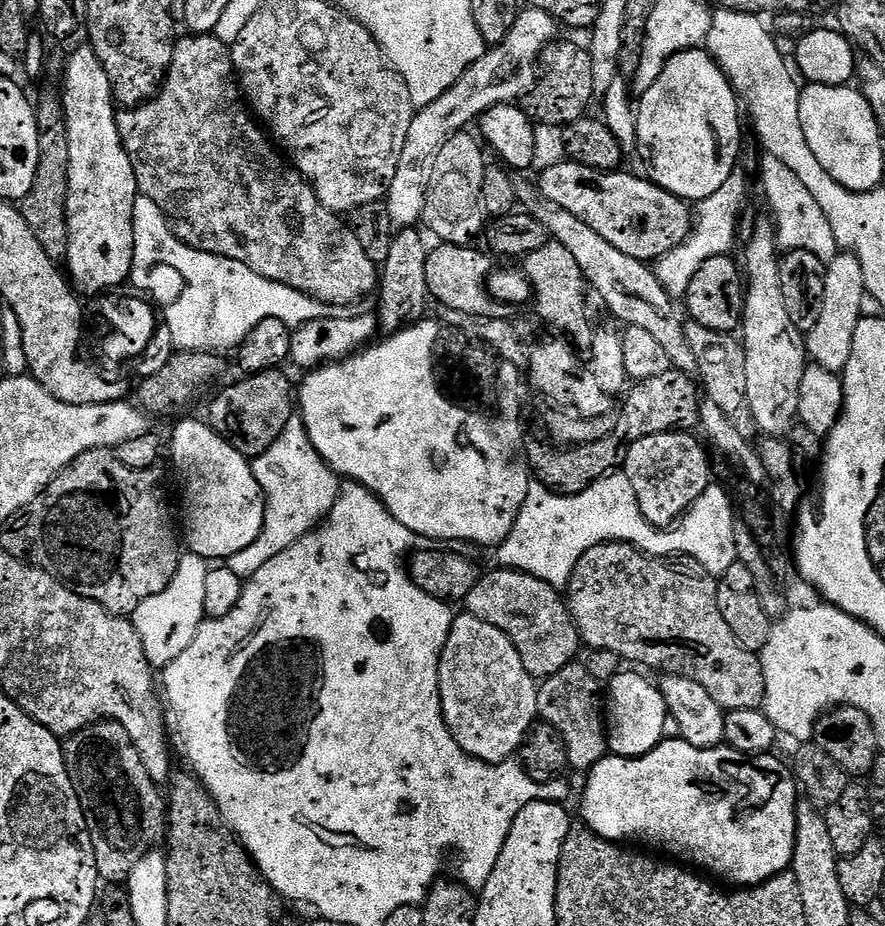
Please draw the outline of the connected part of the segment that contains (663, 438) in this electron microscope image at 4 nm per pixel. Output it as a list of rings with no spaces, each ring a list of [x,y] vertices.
[[[677,430],[647,436],[638,442],[634,442],[634,446],[630,446],[630,450],[624,459],[622,472],[633,483],[642,514],[658,529],[667,530],[673,527],[683,517],[684,513],[692,507],[692,503],[713,483],[712,468],[708,465],[709,449],[703,443],[700,445],[692,435],[691,431]]]

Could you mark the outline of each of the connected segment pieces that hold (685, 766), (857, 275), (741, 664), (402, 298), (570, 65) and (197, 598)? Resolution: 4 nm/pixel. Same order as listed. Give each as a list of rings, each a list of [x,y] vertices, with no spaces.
[[[665,738],[660,741],[660,745],[654,750],[650,750],[645,756],[613,756],[611,754],[598,761],[587,773],[588,789],[584,792],[584,820],[583,823],[597,832],[602,838],[615,840],[617,842],[632,842],[628,840],[641,840],[644,844],[649,844],[652,848],[661,848],[664,852],[669,852],[669,857],[680,862],[687,862],[713,877],[725,876],[728,880],[733,880],[736,886],[755,886],[764,884],[770,878],[774,878],[779,872],[787,872],[792,867],[792,856],[796,850],[796,806],[798,803],[798,781],[793,769],[788,768],[776,757],[776,754],[749,754],[739,752],[731,746],[721,746],[718,748],[699,748],[692,746],[683,738]]]
[[[841,251],[827,265],[826,294],[822,302],[822,318],[807,333],[809,357],[817,364],[823,364],[831,372],[843,373],[850,362],[850,354],[854,350],[854,330],[858,330],[858,322],[865,315],[864,300],[866,287],[864,284],[863,264],[859,257],[850,252]]]
[[[610,541],[605,544],[594,546],[582,554],[578,566],[572,575],[572,581],[568,583],[566,589],[566,603],[572,611],[572,617],[576,622],[576,628],[580,631],[581,641],[589,649],[610,650],[618,654],[624,662],[633,660],[636,664],[645,664],[648,668],[661,668],[664,674],[675,674],[686,676],[689,680],[697,680],[706,690],[710,690],[710,698],[718,702],[718,706],[725,710],[746,710],[747,708],[760,708],[764,703],[764,666],[761,657],[752,652],[749,648],[744,648],[742,642],[730,630],[726,618],[722,618],[722,610],[718,604],[718,580],[711,576],[704,568],[703,564],[692,559],[691,556],[649,556],[648,553],[635,548],[633,544],[626,544],[622,541]]]
[[[416,226],[401,227],[393,235],[390,254],[382,262],[382,275],[378,280],[380,324],[388,334],[409,328],[411,324],[417,324],[429,315],[430,293],[426,280],[426,262],[430,244],[424,241],[425,233],[420,233],[420,230]]]
[[[562,40],[553,42],[544,49],[542,71],[530,97],[531,115],[541,125],[542,123],[561,124],[561,126],[573,124],[576,120],[585,119],[587,112],[584,111],[592,102],[594,103],[594,73],[589,49],[584,46],[579,48],[568,40]]]
[[[192,558],[183,565],[182,571],[174,578],[174,582],[162,594],[154,594],[154,598],[150,598],[145,604],[140,607],[139,615],[144,616],[144,621],[139,621],[138,627],[141,633],[149,634],[153,632],[154,635],[160,636],[162,643],[168,647],[167,655],[169,657],[182,654],[190,646],[190,642],[194,642],[194,638],[198,634],[201,624],[206,619],[204,610],[204,591],[206,590],[207,574],[209,572],[209,565],[199,558]]]

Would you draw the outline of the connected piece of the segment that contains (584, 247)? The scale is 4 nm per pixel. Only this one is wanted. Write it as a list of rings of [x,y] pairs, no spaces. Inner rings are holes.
[[[521,183],[516,189],[516,198],[527,215],[538,219],[557,243],[566,246],[568,251],[574,254],[585,281],[591,287],[594,286],[609,310],[622,321],[623,325],[640,326],[653,334],[654,338],[666,347],[675,369],[689,374],[697,371],[694,344],[688,341],[688,332],[684,329],[685,309],[668,295],[649,263],[623,254],[622,250],[612,246],[606,238],[590,228],[578,216],[574,216],[572,212],[558,206],[557,203],[550,202],[540,191],[537,183]]]

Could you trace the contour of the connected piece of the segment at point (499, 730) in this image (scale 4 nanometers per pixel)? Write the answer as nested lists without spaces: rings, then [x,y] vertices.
[[[471,614],[457,615],[452,621],[452,629],[448,635],[448,641],[444,647],[444,657],[440,659],[440,701],[444,706],[444,721],[448,723],[448,728],[456,735],[456,740],[460,743],[466,755],[475,756],[482,760],[487,760],[494,764],[500,764],[504,760],[511,760],[521,751],[528,731],[537,723],[540,707],[538,706],[538,698],[540,697],[540,689],[538,687],[537,677],[532,676],[526,670],[526,666],[522,664],[522,658],[518,654],[518,650],[514,646],[514,642],[510,637],[498,630],[498,626],[494,626],[490,622],[486,622],[482,618]]]

